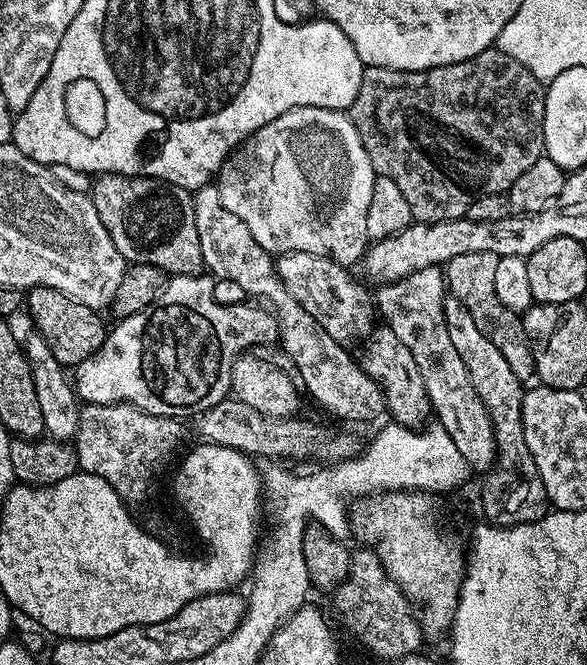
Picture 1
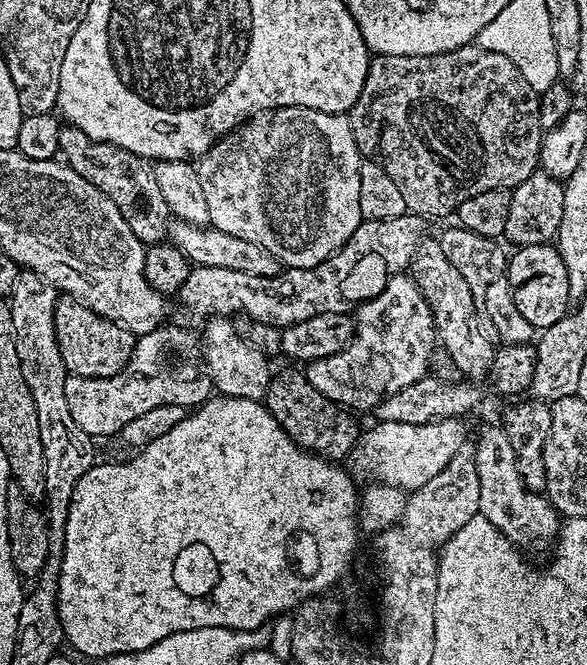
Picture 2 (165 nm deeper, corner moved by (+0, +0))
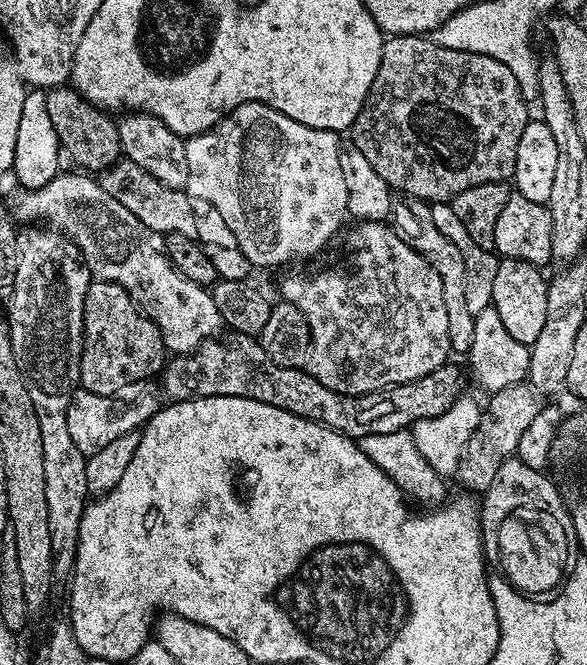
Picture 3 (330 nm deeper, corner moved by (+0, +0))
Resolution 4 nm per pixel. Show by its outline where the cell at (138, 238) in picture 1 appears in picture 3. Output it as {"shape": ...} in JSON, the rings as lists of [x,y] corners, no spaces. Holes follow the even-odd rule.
{"shape":[[[71,86],[49,88],[44,101],[46,111],[50,114],[50,122],[54,122],[54,134],[60,140],[63,155],[68,155],[80,167],[77,169],[88,174],[103,174],[121,159],[117,121],[105,114],[103,109],[95,108],[85,93],[78,92]]]}

